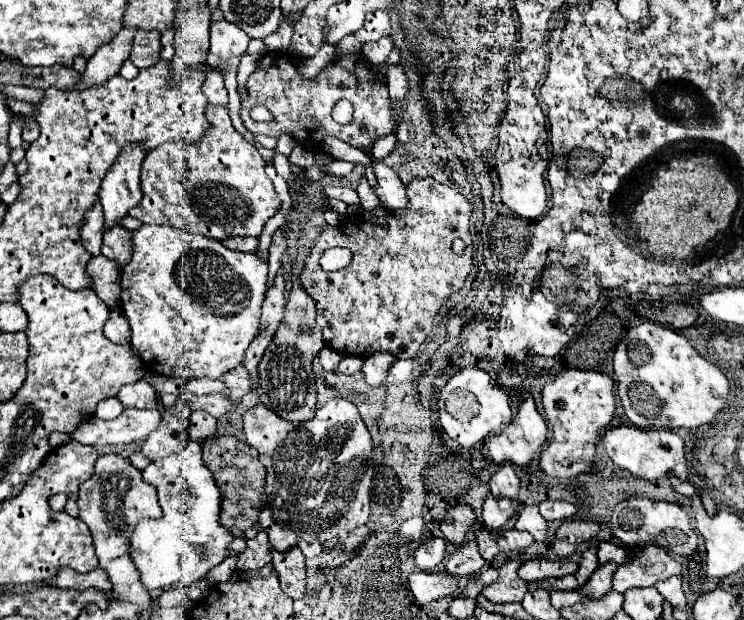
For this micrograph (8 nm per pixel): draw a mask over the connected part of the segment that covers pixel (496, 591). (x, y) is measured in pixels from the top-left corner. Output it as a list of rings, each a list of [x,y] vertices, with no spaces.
[[[509,561],[499,569],[499,581],[485,587],[481,591],[483,597],[487,597],[491,603],[513,603],[521,601],[521,597],[527,593],[527,583],[517,577],[517,569],[521,567],[521,561]]]

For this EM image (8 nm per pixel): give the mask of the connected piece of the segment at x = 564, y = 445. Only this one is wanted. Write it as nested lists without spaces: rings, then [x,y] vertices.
[[[565,369],[557,375],[555,381],[547,383],[543,387],[543,411],[545,411],[549,429],[553,433],[551,433],[551,443],[541,453],[541,459],[539,459],[539,467],[543,469],[543,473],[547,473],[549,477],[559,477],[559,479],[575,479],[581,473],[587,473],[595,463],[595,449],[603,431],[609,429],[615,419],[615,405],[617,405],[615,381],[609,375],[599,373],[599,371]]]

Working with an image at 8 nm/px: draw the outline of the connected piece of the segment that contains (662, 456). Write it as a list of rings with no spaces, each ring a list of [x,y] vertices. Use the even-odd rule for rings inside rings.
[[[621,425],[603,435],[603,445],[607,455],[615,465],[627,469],[629,473],[643,479],[661,479],[669,473],[675,473],[681,481],[689,479],[687,459],[685,459],[685,443],[679,435],[667,429],[637,429],[633,425]]]

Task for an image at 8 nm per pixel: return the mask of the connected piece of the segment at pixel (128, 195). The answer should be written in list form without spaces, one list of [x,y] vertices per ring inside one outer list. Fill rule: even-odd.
[[[127,145],[121,151],[117,163],[105,175],[99,189],[99,201],[103,205],[107,229],[119,225],[121,219],[129,213],[129,209],[139,205],[143,197],[139,187],[139,171],[143,157],[145,151],[139,145]]]

